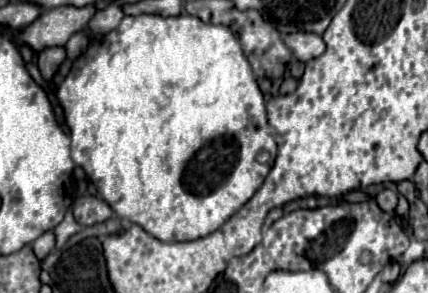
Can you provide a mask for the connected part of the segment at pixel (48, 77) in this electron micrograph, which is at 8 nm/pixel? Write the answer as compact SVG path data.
M48 47L38 55L38 69L44 81L52 81L58 67L66 59L66 49L64 47Z

